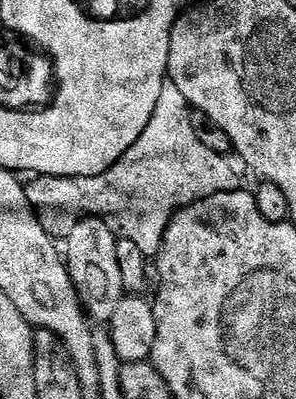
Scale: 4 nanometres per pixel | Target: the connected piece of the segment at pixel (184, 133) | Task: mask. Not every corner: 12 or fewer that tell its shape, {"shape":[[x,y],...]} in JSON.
{"shape":[[165,81],[105,173],[44,175],[64,240],[101,218],[159,254],[179,210],[237,185]]}

